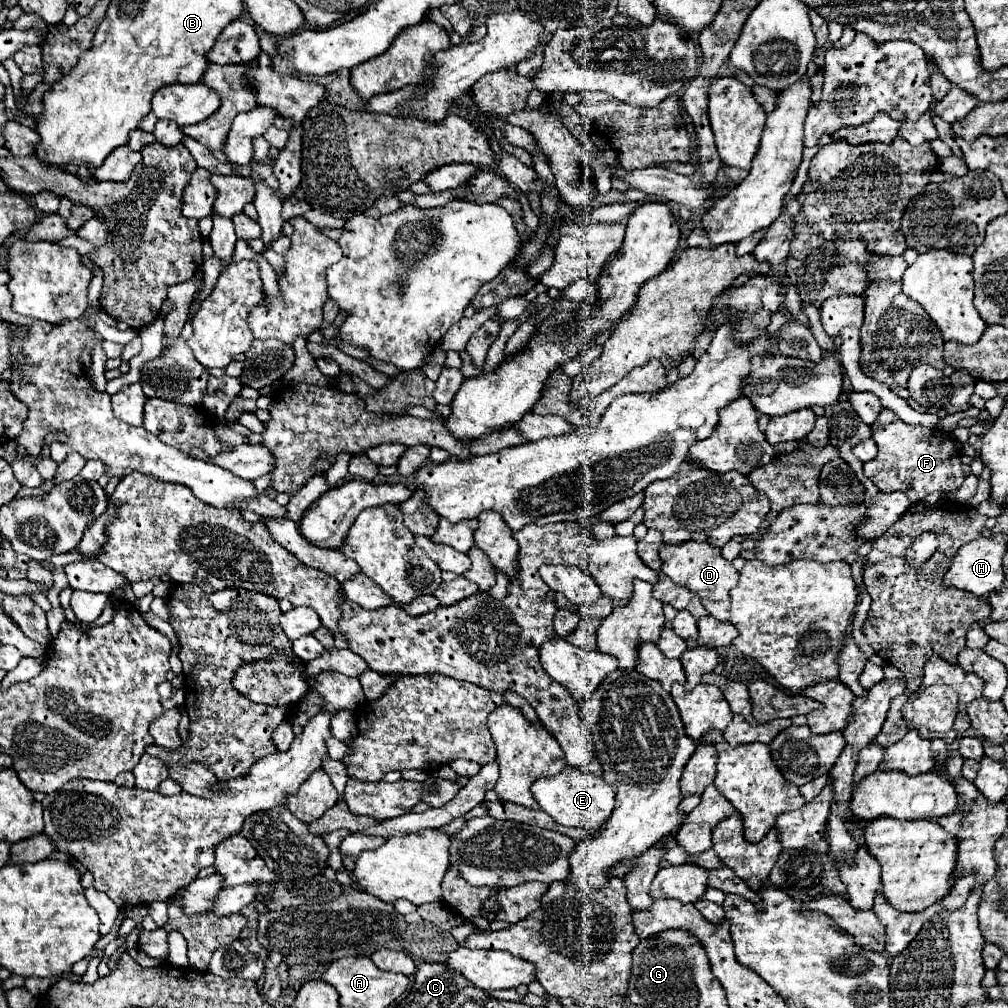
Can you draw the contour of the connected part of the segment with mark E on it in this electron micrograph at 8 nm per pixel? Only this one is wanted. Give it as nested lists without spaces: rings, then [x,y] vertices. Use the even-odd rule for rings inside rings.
[[[565,767],[553,777],[541,777],[531,785],[531,793],[537,799],[539,807],[549,813],[559,825],[565,827],[583,827],[599,829],[615,809],[613,787],[607,785],[601,777],[595,777],[577,767]]]

